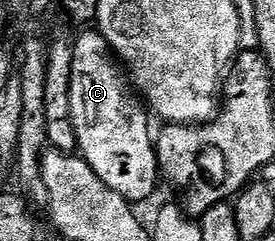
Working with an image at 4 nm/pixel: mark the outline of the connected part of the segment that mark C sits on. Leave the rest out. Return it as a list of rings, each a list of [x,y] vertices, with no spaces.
[[[100,30],[82,31],[85,32],[73,43],[73,69],[71,71],[71,117],[75,121],[77,130],[79,154],[81,158],[87,160],[99,179],[115,193],[122,195],[124,199],[130,201],[149,199],[157,187],[157,175],[159,176],[155,135],[154,132],[149,132],[150,112],[140,98],[137,100],[129,96],[130,84],[123,74],[122,64],[113,48],[109,46],[109,42],[101,35]]]

